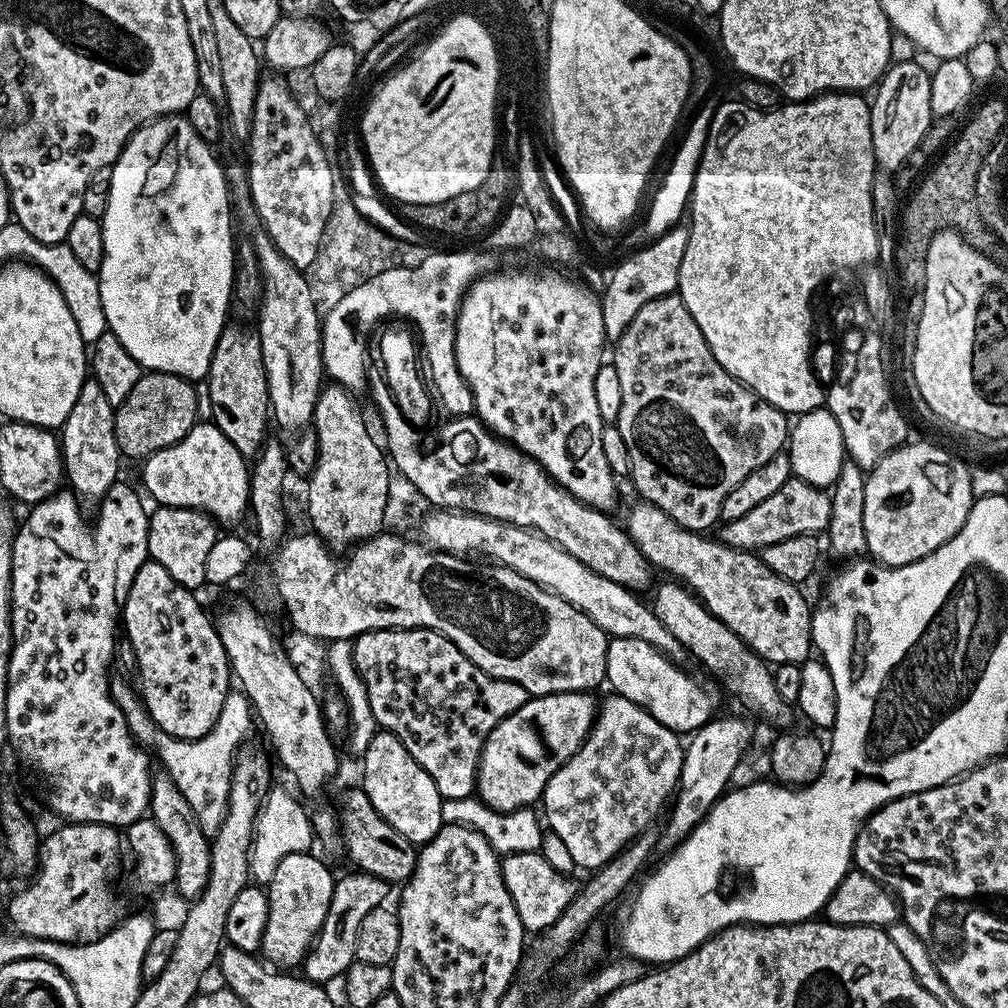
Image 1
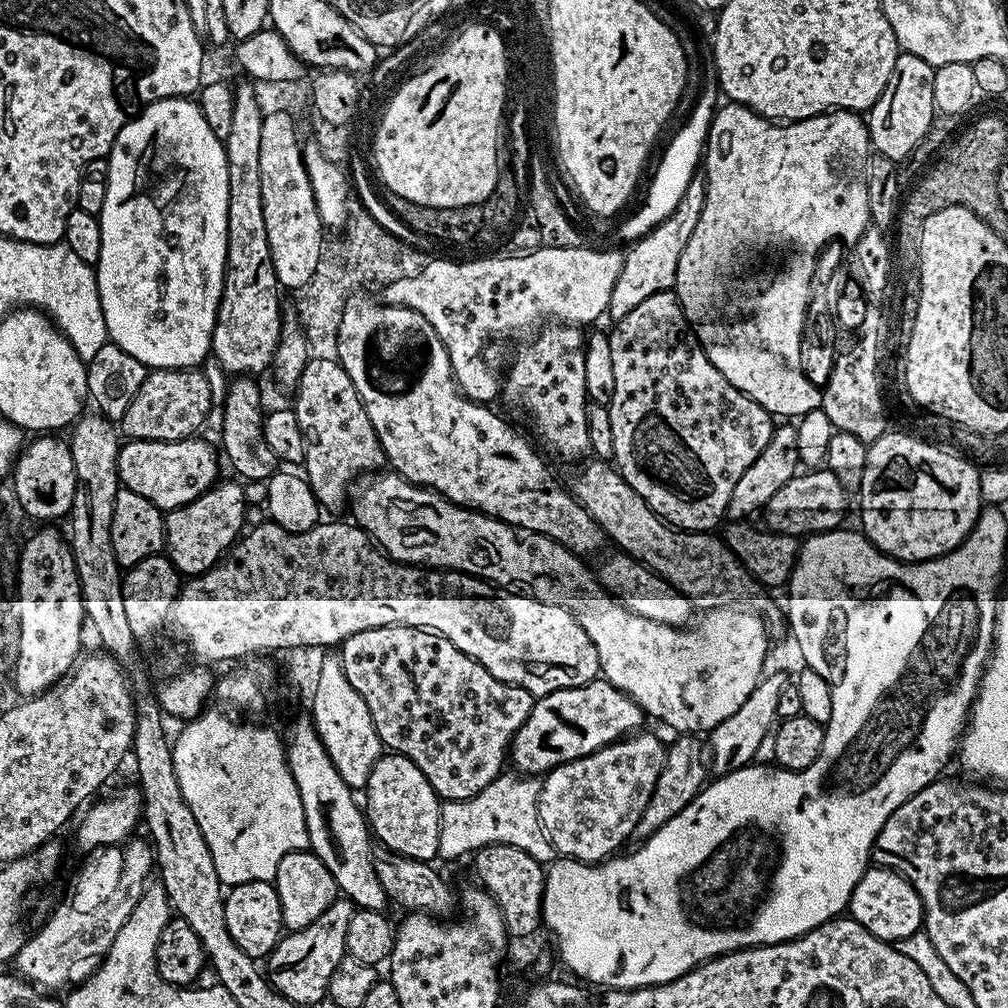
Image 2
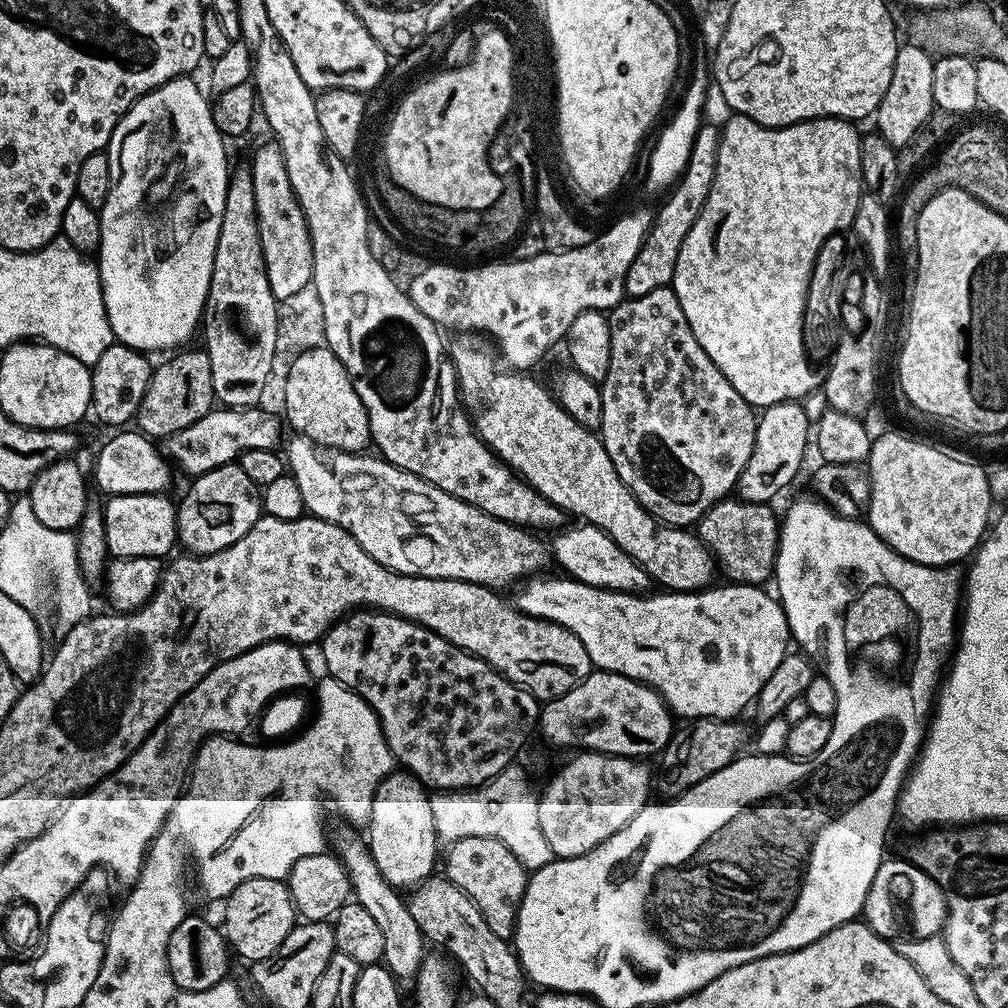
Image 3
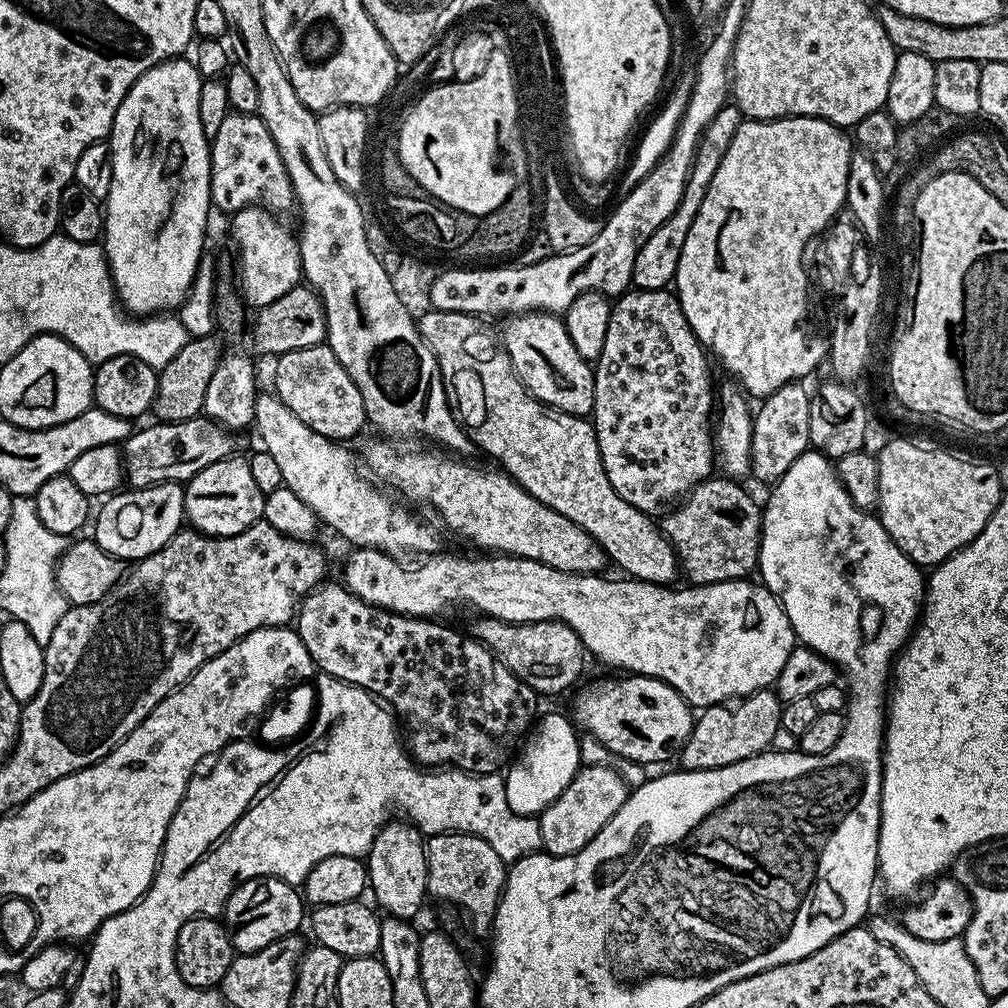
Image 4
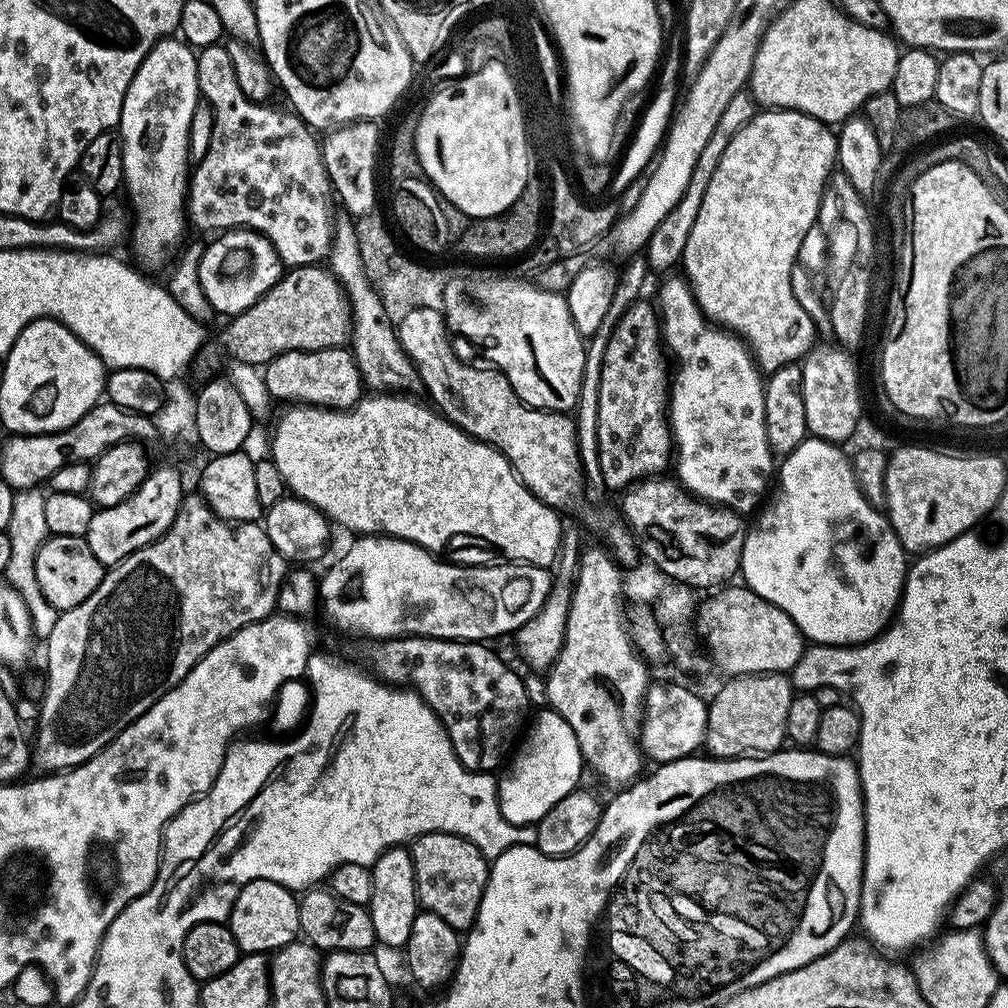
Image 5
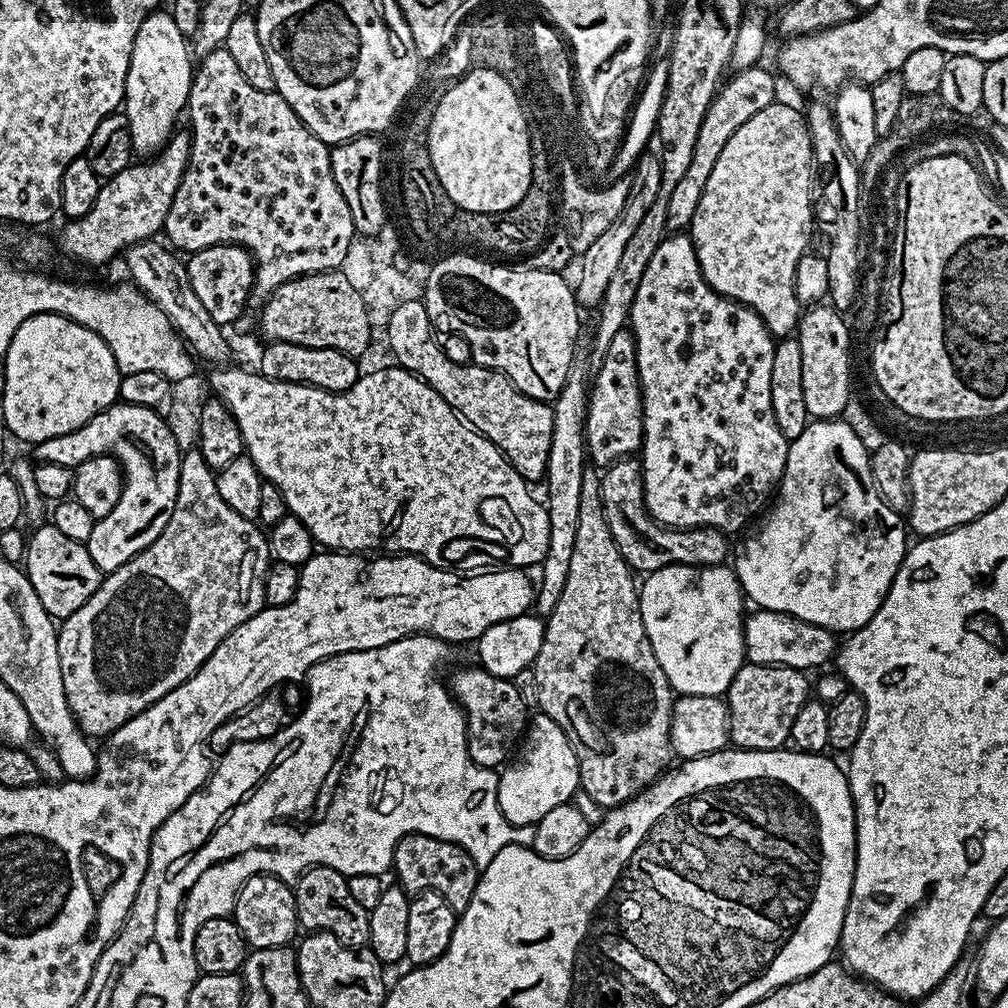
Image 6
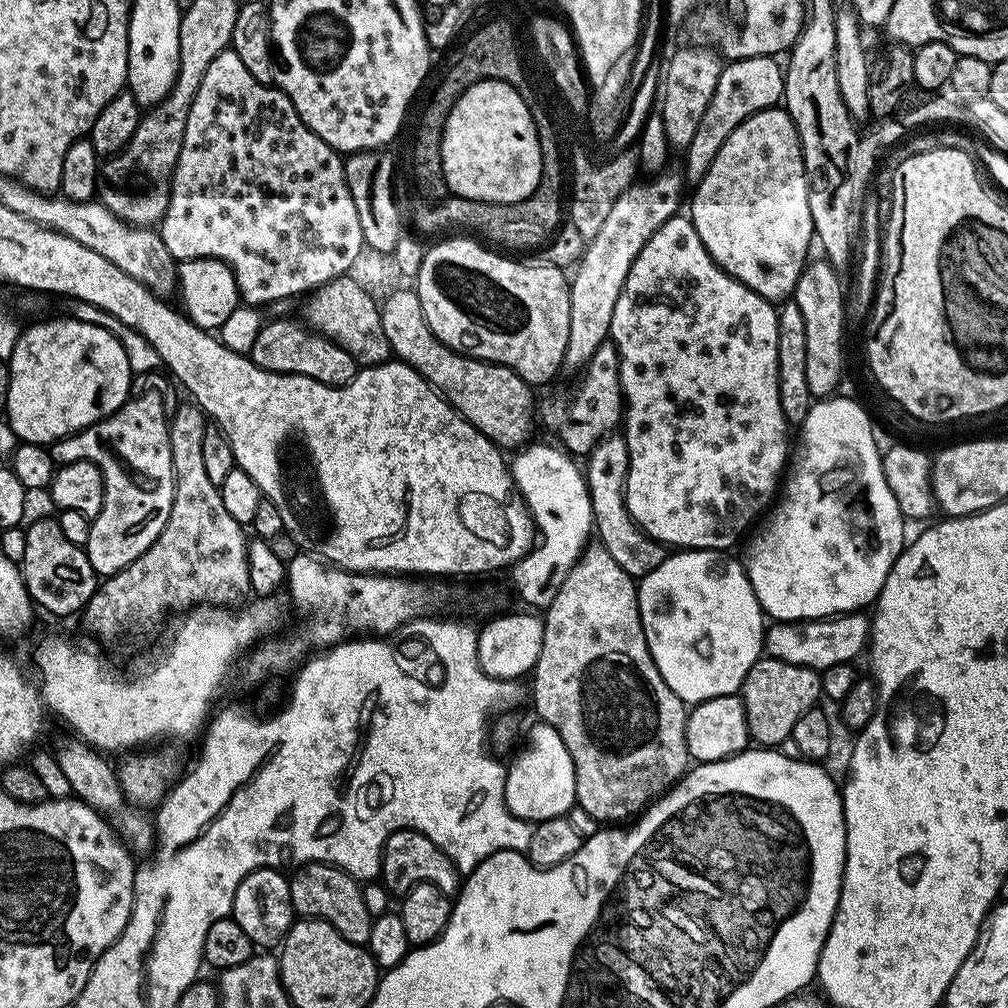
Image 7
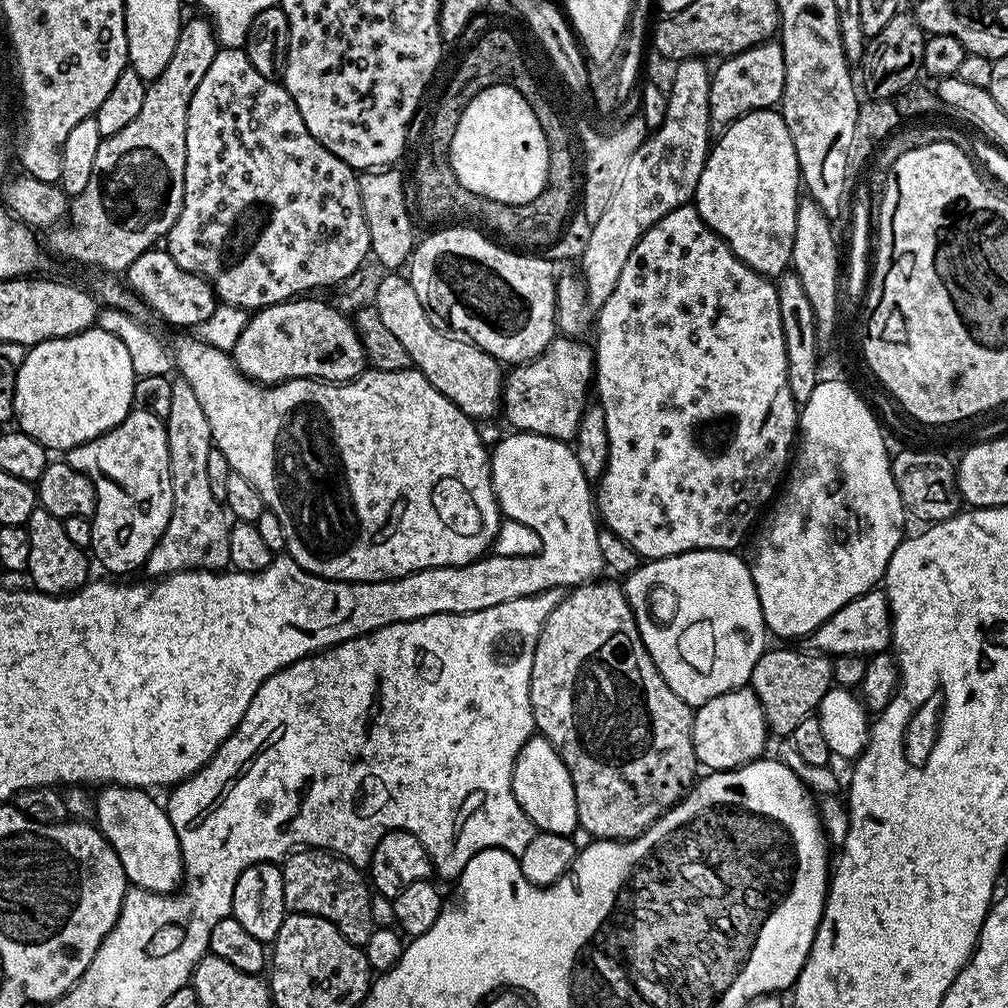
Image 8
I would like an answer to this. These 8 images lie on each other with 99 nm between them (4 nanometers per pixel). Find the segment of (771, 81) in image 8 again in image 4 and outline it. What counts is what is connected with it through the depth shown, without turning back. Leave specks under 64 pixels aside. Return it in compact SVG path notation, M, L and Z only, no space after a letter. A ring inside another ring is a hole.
M726 106L716 115L714 122L710 122L710 126L706 126L706 130L700 135L700 145L688 175L686 190L682 194L682 202L678 202L674 214L670 214L670 218L666 218L666 222L662 222L662 226L658 226L658 230L654 230L654 234L650 234L650 238L646 238L642 250L638 250L638 258L634 258L632 284L637 289L668 288L675 281L678 258L682 258L682 246L686 246L686 234L690 234L690 226L698 214L698 209L702 206L702 198L706 198L706 190L710 190L710 178L714 178L714 174L718 170L718 162L722 162L722 158L730 146L732 136L736 133L737 123L737 109Z

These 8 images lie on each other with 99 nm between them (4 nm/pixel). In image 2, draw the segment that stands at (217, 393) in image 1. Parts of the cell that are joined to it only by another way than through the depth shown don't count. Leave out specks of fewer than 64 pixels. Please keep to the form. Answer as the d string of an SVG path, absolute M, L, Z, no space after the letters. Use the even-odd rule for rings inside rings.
M236 378L224 396L224 417L220 420L220 428L224 433L220 440L224 443L224 456L228 464L237 472L239 479L260 480L267 482L278 471L278 461L274 450L266 442L264 433L265 409L260 409L260 388L252 378Z

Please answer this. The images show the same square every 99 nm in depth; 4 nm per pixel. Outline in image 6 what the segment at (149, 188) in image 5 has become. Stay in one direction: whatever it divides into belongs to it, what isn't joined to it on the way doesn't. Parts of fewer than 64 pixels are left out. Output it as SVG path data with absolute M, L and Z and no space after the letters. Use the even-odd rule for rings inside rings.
M171 11L151 12L142 22L142 26L138 26L138 34L134 38L134 50L130 54L130 66L124 83L122 111L130 126L133 153L140 155L141 152L144 155L141 157L148 158L159 152L168 143L172 133L177 131L176 119L179 116L181 119L182 113L187 109L193 75L194 56L190 51L189 41L182 34L182 30L178 30Z

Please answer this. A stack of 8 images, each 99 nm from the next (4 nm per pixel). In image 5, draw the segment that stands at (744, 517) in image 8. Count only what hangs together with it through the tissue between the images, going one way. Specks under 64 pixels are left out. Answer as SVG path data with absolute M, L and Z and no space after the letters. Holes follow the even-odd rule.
M672 274L665 280L668 281L660 288L658 311L663 347L677 364L676 376L674 372L670 380L666 405L666 419L674 445L675 479L697 500L707 500L710 504L732 508L741 514L755 513L765 499L768 479L774 476L774 453L766 438L765 377L747 344L735 332L720 327L705 316L692 293L692 285L683 275Z

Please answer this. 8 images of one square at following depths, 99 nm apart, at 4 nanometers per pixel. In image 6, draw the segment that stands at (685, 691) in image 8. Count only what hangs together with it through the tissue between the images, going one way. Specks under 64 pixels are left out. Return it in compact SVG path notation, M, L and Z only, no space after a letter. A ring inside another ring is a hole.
M671 564L647 573L645 580L640 598L642 622L673 693L723 697L736 671L746 663L746 597L735 571L724 564L701 568Z

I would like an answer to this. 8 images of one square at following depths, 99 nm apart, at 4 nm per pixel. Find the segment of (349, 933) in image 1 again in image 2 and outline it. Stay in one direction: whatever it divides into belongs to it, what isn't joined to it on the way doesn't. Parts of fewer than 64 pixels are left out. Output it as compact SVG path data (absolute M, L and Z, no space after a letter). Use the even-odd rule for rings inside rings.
M337 898L325 912L318 914L310 926L297 932L281 935L276 949L267 957L266 979L277 992L289 1000L293 1006L316 1004L327 997L330 978L338 970L338 962L346 955L346 930L354 905L347 898Z

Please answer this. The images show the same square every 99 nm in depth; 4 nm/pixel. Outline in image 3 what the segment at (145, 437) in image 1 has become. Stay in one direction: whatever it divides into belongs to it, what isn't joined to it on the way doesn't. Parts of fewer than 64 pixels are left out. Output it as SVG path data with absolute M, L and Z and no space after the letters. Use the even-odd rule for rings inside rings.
M188 350L169 355L165 364L157 363L152 369L148 389L135 418L139 431L149 438L167 438L175 432L186 430L186 426L194 426L198 418L205 416L214 407L214 386L207 351L184 351Z

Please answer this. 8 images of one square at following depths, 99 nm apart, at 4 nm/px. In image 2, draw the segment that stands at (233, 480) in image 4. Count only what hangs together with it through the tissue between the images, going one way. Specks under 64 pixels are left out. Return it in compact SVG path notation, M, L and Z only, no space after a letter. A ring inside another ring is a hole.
M240 482L236 484L217 483L215 486L202 493L198 498L194 498L188 504L180 508L171 509L164 517L164 542L166 545L166 555L176 571L185 577L200 576L204 572L209 572L214 565L235 545L241 535L240 527L244 524L244 488Z

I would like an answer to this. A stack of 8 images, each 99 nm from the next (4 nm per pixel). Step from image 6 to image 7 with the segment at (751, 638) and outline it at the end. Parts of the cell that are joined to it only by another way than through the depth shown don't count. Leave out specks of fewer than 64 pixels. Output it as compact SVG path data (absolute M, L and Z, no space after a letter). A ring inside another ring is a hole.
M863 611L846 612L838 616L829 616L823 620L797 620L795 622L776 622L764 633L764 652L771 659L790 662L798 666L806 666L823 670L839 664L852 664L855 656L865 651L868 637L872 635L872 621Z

